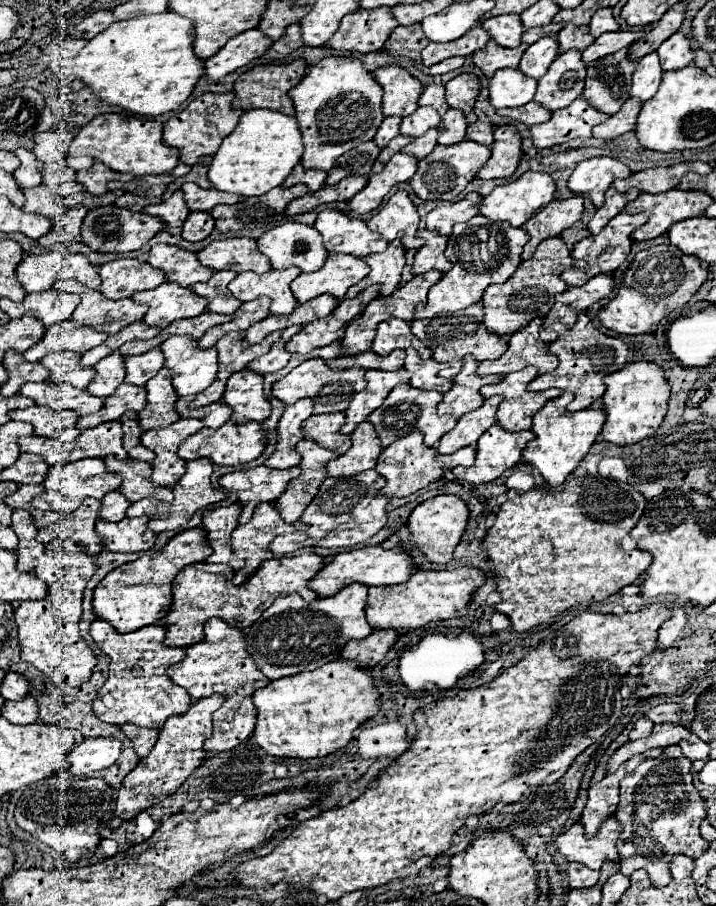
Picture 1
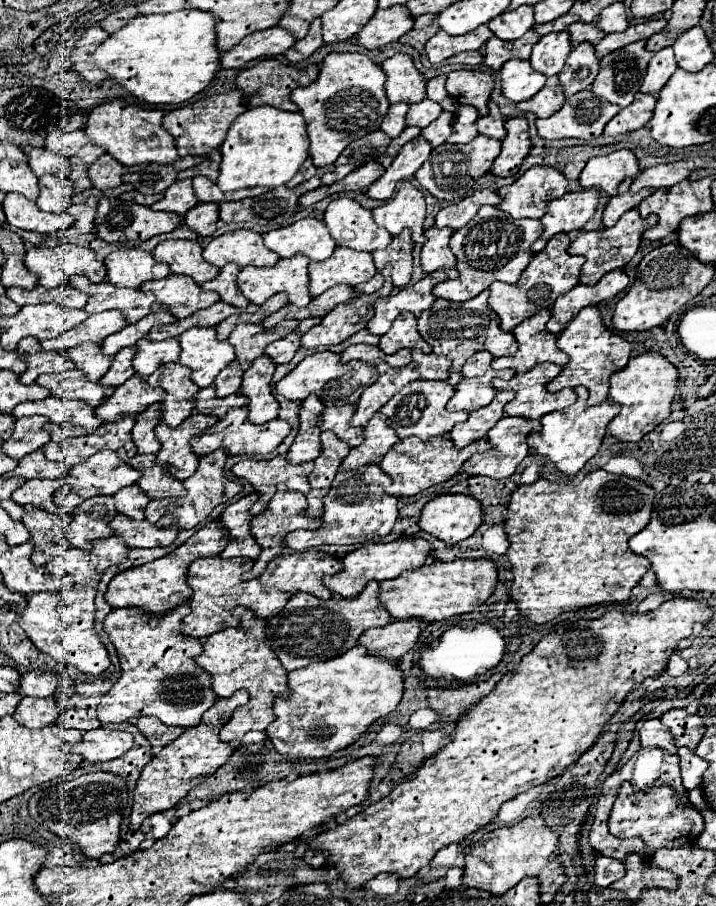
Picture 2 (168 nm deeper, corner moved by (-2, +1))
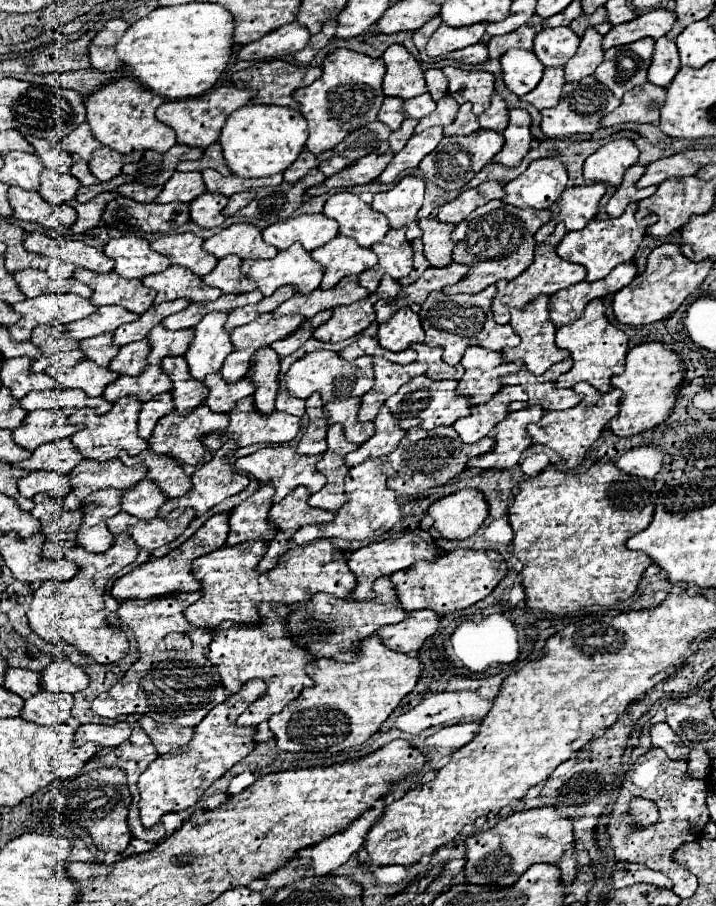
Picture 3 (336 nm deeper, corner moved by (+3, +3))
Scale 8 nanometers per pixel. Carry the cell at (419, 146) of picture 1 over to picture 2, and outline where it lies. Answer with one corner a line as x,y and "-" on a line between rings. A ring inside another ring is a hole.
443,112
435,122
431,122
427,128
421,130
421,138
429,140
437,148
451,134
451,124
453,124
453,114
451,112

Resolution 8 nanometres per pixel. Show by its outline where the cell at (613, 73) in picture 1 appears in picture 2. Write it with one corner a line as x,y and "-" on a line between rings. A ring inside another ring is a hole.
643,40
607,54
601,58
601,70
593,82
593,92
619,108
629,106
643,84
643,74
651,58
653,52
645,48

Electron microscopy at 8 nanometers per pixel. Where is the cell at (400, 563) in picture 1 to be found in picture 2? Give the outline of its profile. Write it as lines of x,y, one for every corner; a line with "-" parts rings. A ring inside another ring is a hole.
399,538
395,542
387,542
387,544
365,544
353,552
349,552
343,558
343,570
339,574
335,574
333,578
325,578
325,586
333,592
339,594
341,598
355,598
357,594
361,594
361,590
367,586
369,580
391,580
397,578
401,572
405,570
417,570
419,566
423,566
429,560
429,552
431,552
431,544
423,538

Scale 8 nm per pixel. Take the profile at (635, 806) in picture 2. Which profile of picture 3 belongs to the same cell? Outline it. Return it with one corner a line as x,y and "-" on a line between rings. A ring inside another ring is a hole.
636,796
630,800
628,816
636,820
636,830
642,830
642,828
648,828
658,822
658,806
654,800
646,800
646,798

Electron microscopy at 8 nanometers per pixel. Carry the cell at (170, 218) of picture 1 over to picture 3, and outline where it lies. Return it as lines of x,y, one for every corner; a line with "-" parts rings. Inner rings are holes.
174,172
174,176
164,184
160,196
156,198
158,204
170,202
192,202
204,194
204,184
200,172

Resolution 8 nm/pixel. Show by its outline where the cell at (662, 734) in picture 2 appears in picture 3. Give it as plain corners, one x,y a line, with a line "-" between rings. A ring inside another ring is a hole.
658,722
650,726
650,738
652,738
652,746
662,748
670,758
676,760
688,760
688,748
678,742
678,736
670,730
670,726
666,722

